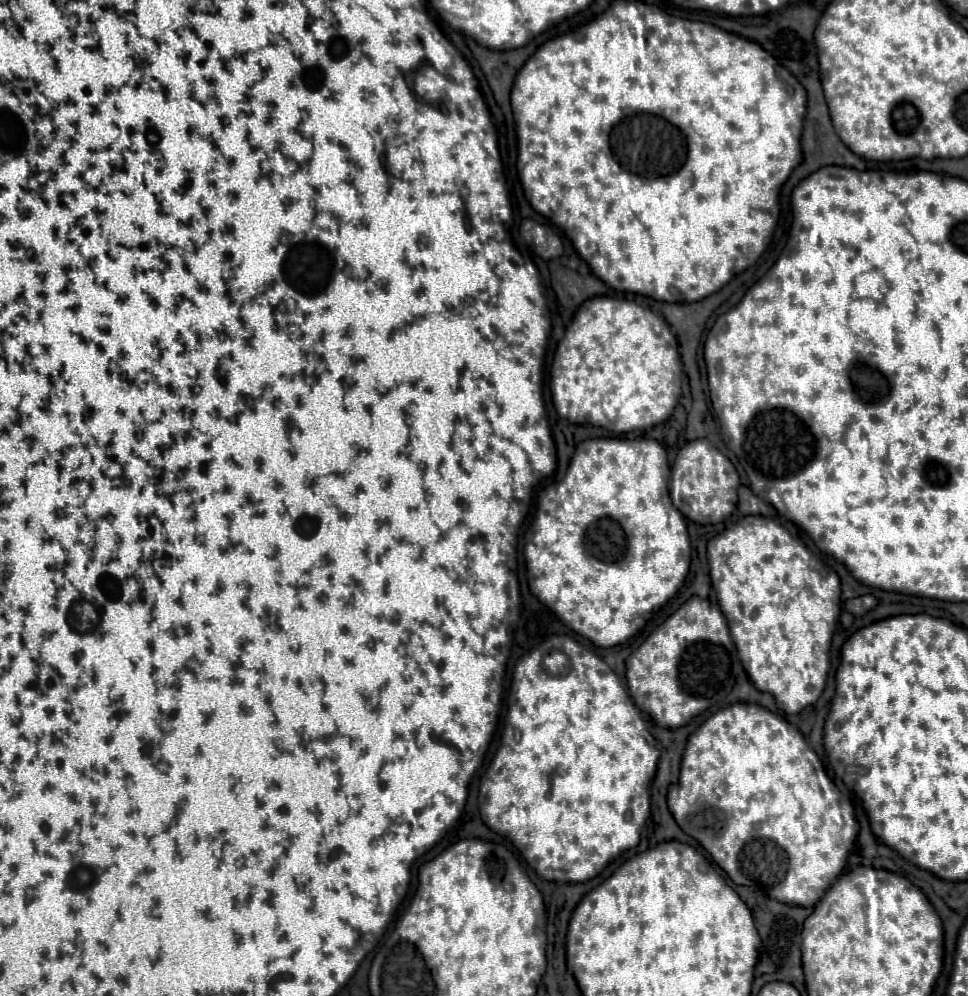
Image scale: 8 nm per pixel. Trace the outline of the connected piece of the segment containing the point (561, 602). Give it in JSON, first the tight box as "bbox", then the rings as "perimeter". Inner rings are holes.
{"bbox":[524,438,690,648],"perimeter":[[[590,438],[584,440],[569,465],[564,479],[547,490],[546,494],[538,500],[538,516],[525,534],[524,558],[528,566],[528,584],[532,594],[544,602],[564,624],[568,624],[574,632],[588,638],[596,646],[610,648],[621,645],[635,637],[644,627],[646,622],[657,613],[671,598],[675,596],[684,582],[688,568],[690,568],[690,540],[684,516],[674,508],[668,496],[668,482],[670,482],[670,466],[666,452],[658,440],[652,438]]]}

